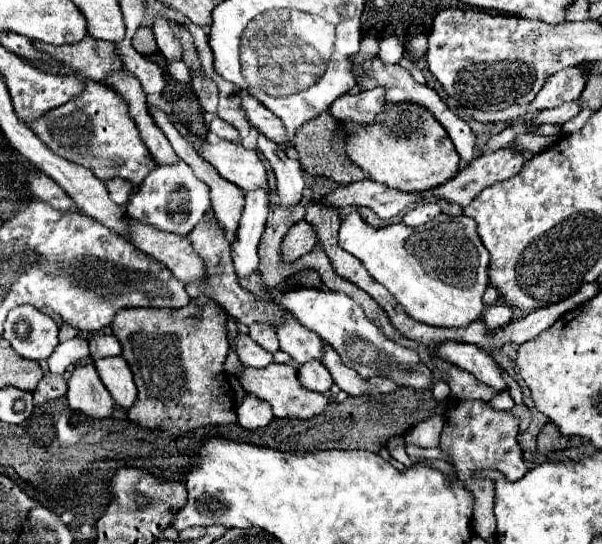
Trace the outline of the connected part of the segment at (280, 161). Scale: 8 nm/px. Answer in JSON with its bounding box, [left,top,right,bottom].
[257,135,305,213]

